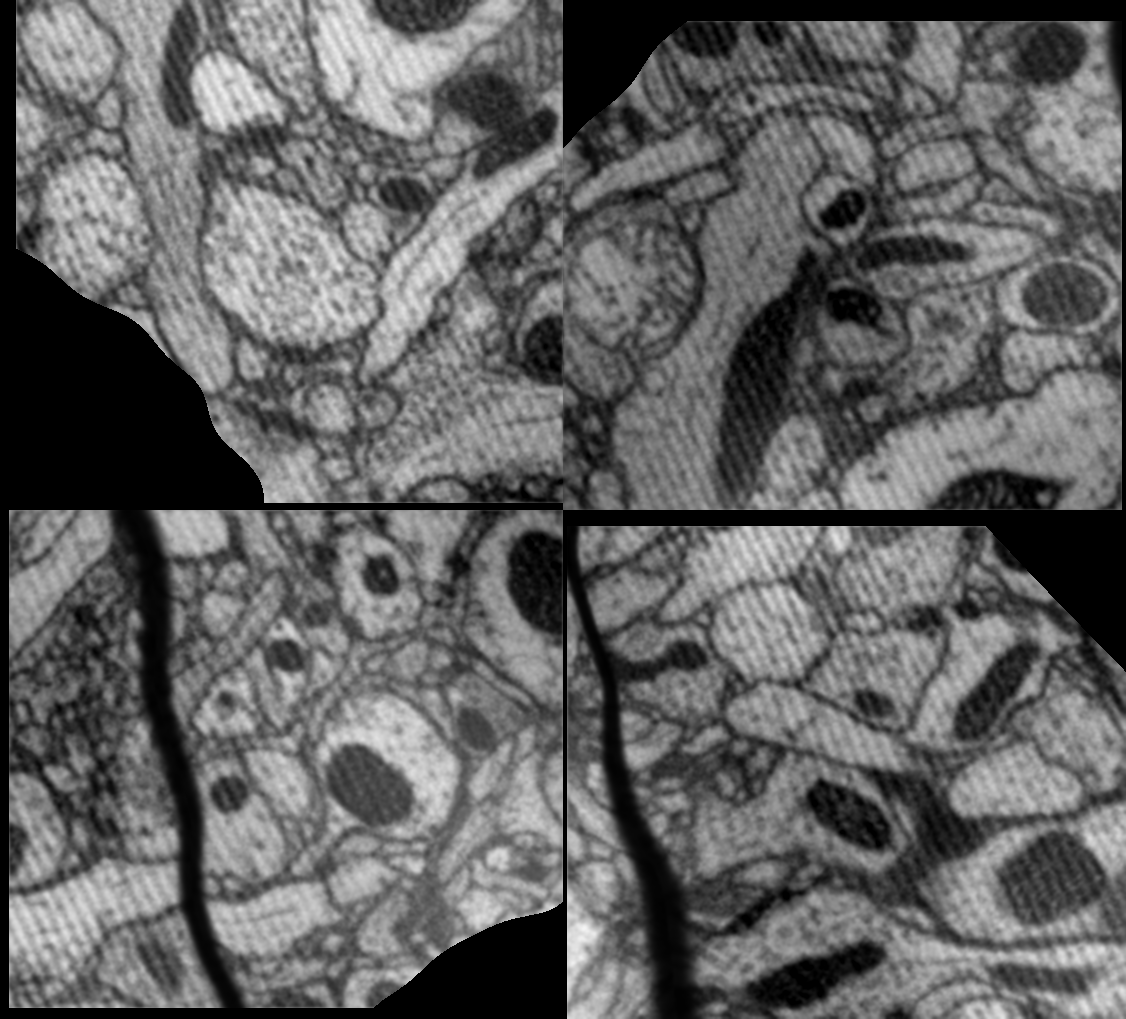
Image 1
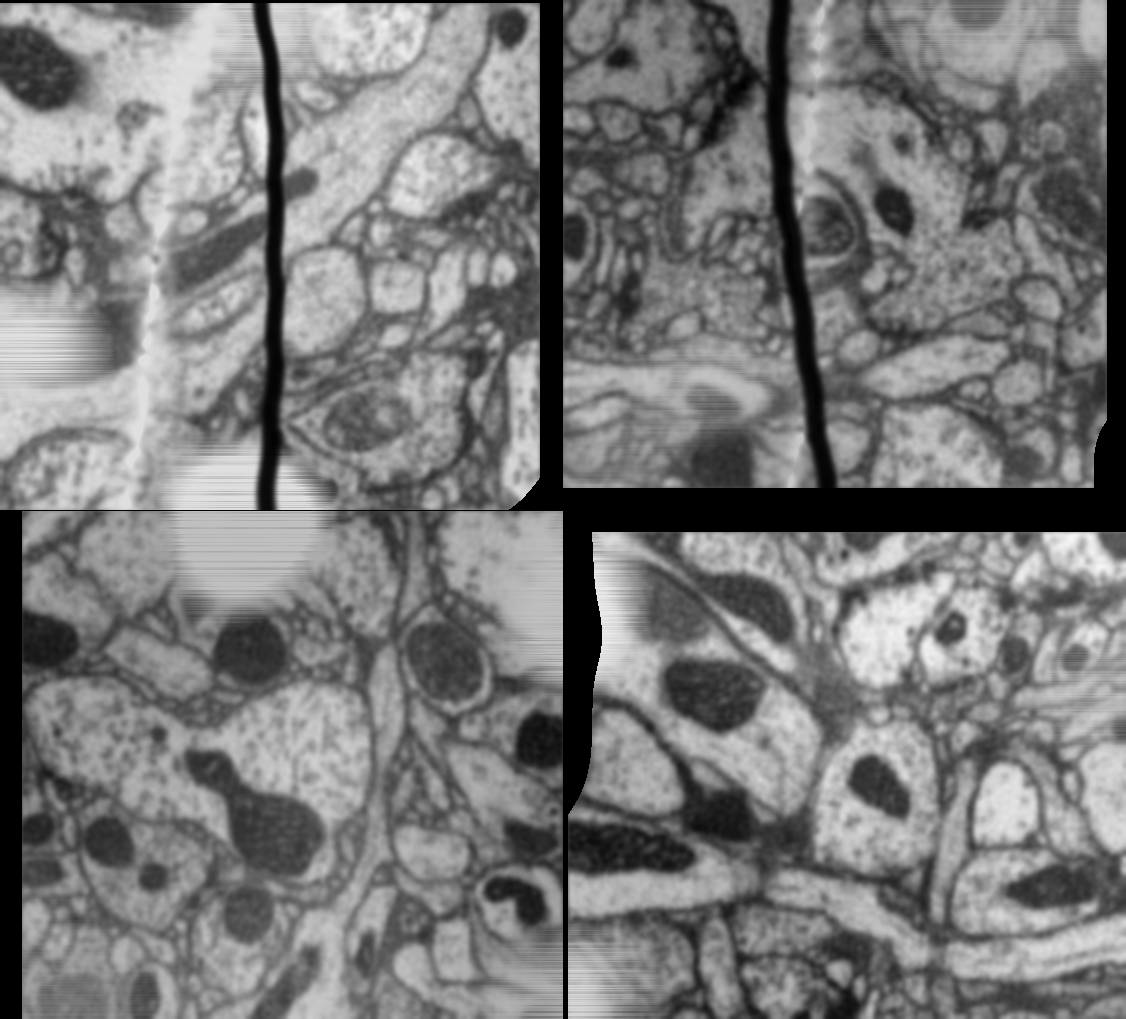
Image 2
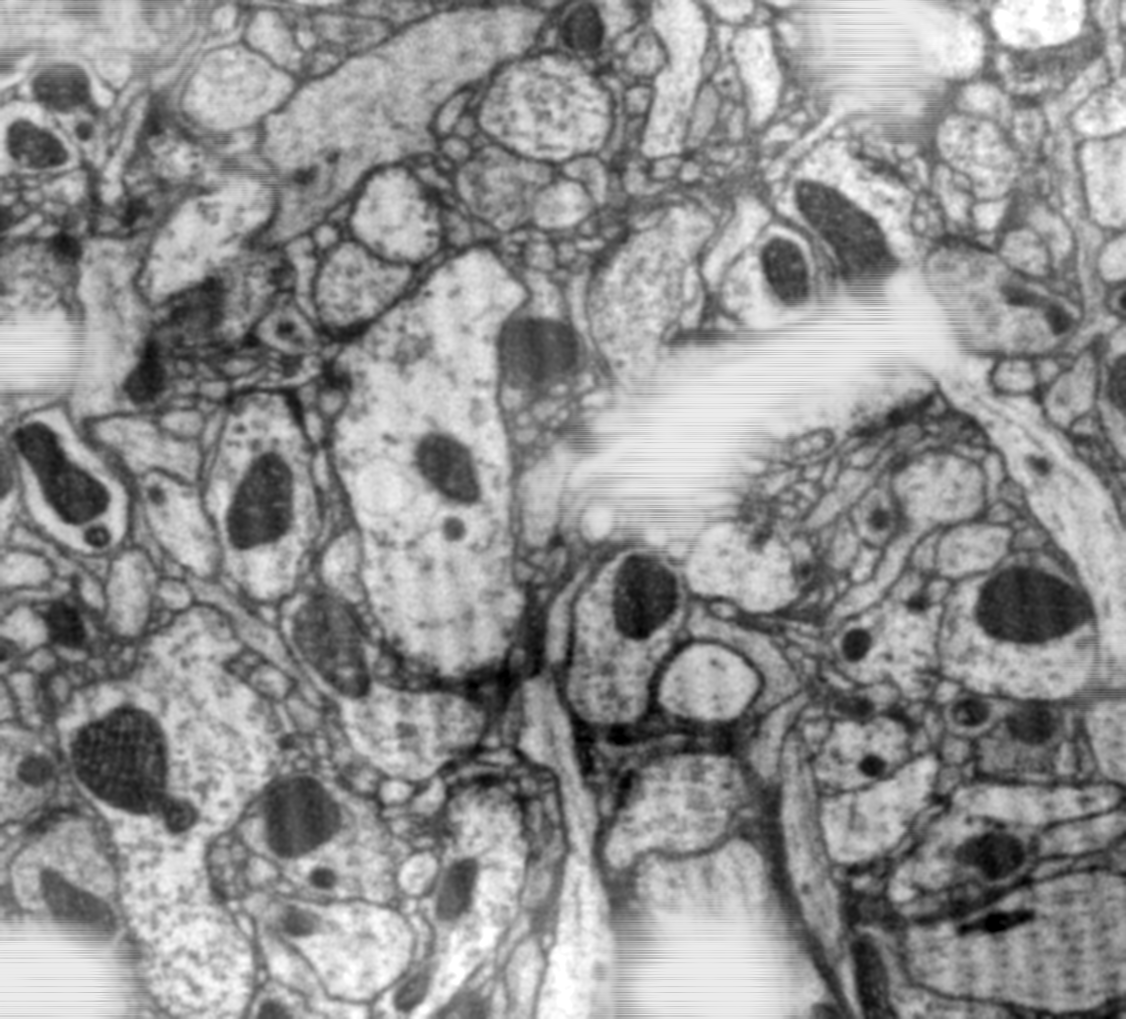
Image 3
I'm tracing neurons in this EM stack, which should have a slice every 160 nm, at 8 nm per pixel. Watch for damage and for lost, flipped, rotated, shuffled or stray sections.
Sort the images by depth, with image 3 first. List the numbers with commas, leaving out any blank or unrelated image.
3, 2, 1

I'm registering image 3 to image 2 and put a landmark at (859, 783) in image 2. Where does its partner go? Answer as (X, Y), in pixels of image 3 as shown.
(701, 822)

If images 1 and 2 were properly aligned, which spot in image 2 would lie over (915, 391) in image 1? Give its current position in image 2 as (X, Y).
(1, 211)

